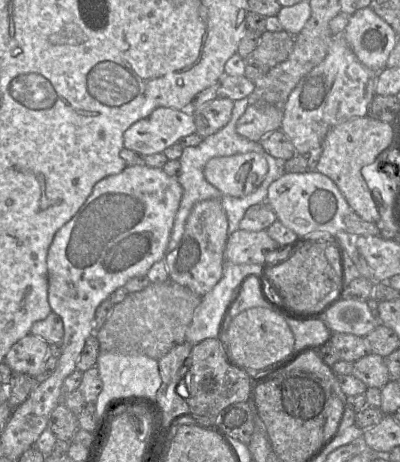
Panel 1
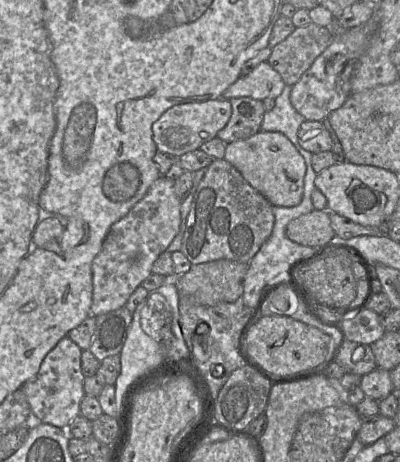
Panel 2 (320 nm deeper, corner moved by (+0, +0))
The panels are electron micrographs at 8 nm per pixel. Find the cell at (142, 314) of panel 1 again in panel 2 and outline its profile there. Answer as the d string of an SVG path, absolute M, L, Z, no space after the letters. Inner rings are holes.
M219 259L192 264L189 271L177 277L179 295L190 295L201 305L215 306L234 302L243 294L249 263Z

